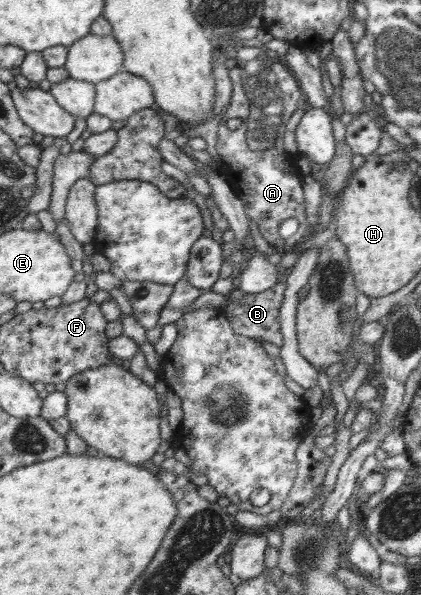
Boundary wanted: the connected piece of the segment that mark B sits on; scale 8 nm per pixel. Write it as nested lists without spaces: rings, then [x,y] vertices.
[[[278,281],[266,291],[244,294],[240,301],[229,299],[222,308],[232,331],[257,342],[268,341],[278,349],[282,347],[278,316],[285,289],[286,284]]]

